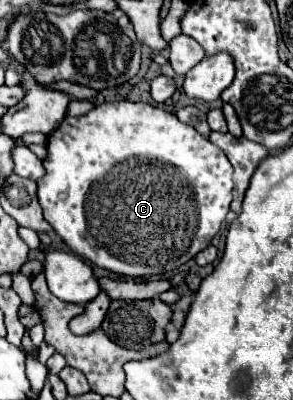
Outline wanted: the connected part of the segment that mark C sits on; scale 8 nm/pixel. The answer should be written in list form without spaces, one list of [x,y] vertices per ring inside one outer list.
[[[121,100],[115,104],[101,104],[95,106],[89,114],[81,116],[81,118],[71,118],[67,116],[63,120],[63,124],[49,136],[47,142],[47,150],[49,156],[43,162],[45,166],[45,176],[37,180],[37,194],[39,194],[39,202],[45,214],[45,220],[53,226],[53,230],[65,240],[65,244],[79,256],[87,258],[89,262],[111,270],[119,276],[129,276],[129,278],[143,278],[143,276],[155,276],[155,274],[165,274],[177,266],[183,266],[185,262],[189,262],[191,258],[197,256],[197,252],[201,252],[203,248],[209,246],[211,238],[219,232],[227,212],[229,212],[229,204],[231,204],[233,190],[233,167],[231,162],[227,160],[227,156],[223,154],[223,150],[219,150],[217,146],[213,146],[207,138],[203,138],[193,126],[187,126],[183,122],[177,120],[175,114],[169,114],[161,108],[155,108],[151,104],[141,104],[141,102],[131,102],[131,100]]]

